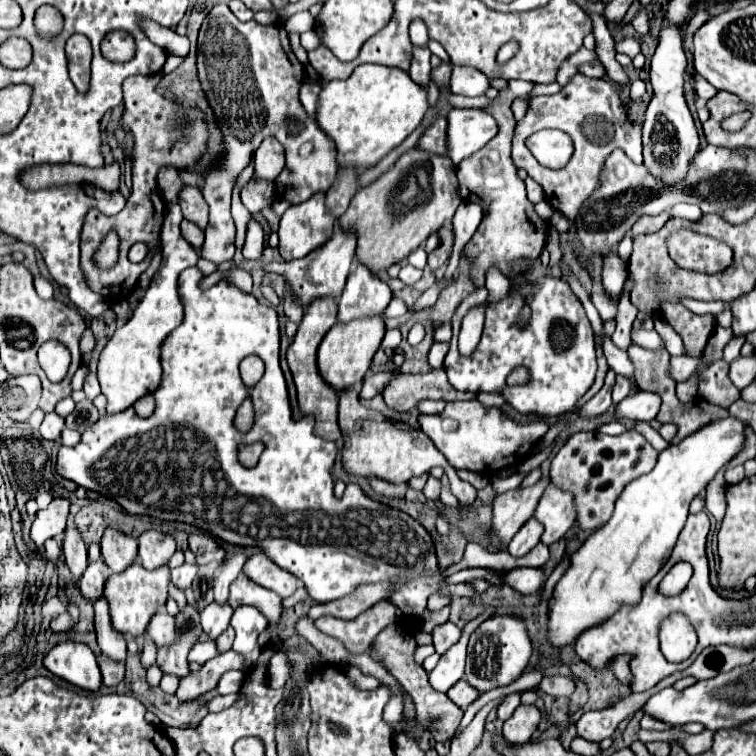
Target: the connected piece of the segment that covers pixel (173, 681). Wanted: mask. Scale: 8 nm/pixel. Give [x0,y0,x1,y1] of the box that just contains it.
[160,674,179,694]

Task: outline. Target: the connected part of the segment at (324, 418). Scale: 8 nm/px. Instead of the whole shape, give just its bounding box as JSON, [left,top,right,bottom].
[287,299,341,441]

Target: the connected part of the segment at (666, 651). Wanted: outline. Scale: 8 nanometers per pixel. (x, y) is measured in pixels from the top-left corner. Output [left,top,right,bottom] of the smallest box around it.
[659,615,697,663]

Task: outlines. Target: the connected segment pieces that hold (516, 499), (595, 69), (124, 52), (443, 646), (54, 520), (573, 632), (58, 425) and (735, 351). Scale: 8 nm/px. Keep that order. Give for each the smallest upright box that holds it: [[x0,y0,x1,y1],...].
[[491,477,549,551],[579,61,605,78],[101,31,135,63],[433,621,461,655],[31,499,69,547],[547,417,745,649],[39,413,63,441],[725,337,745,363]]

